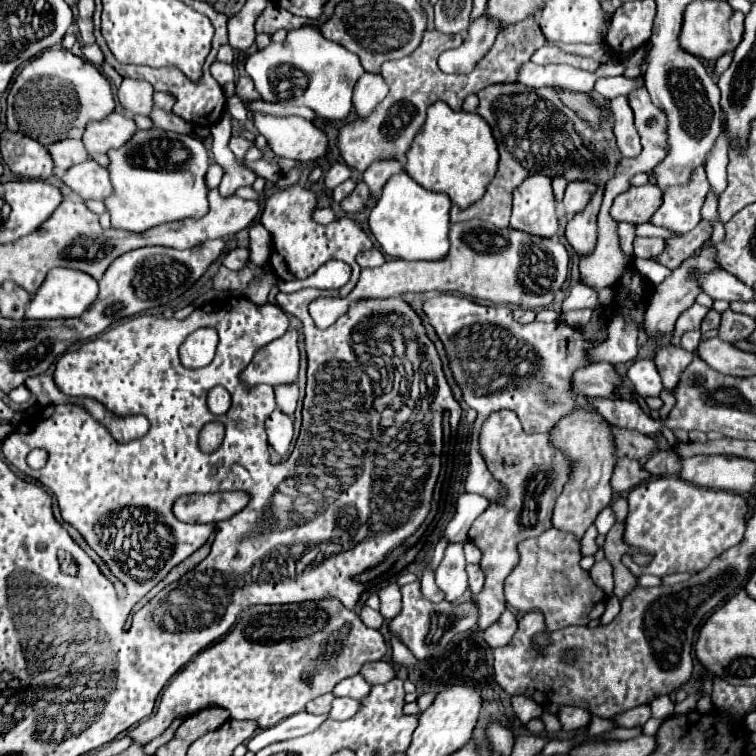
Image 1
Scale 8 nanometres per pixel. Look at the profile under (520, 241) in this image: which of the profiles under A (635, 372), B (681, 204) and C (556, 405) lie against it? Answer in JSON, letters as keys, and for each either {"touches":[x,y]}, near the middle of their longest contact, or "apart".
{"A":"apart","B":"apart","C":{"touches":[492,304]}}

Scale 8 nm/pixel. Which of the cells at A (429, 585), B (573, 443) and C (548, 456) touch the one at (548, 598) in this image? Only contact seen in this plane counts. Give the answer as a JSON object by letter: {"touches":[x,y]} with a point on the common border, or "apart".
{"A":"apart","B":{"touches":[566,531]},"C":{"touches":[516,563]}}

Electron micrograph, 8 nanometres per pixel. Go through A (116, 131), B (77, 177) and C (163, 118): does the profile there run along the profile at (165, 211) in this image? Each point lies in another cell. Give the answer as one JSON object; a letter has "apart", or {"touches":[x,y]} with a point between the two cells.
{"A":{"touches":[118,147]},"B":{"touches":[111,182]},"C":{"touches":[173,131]}}

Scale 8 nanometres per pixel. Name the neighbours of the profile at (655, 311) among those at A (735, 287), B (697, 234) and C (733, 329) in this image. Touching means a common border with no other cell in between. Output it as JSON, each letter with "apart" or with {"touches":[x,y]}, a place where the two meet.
{"A":{"touches":[704,274]},"B":{"touches":[688,257]},"C":"apart"}

